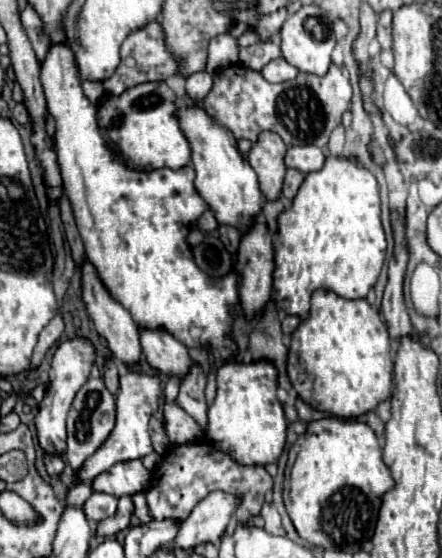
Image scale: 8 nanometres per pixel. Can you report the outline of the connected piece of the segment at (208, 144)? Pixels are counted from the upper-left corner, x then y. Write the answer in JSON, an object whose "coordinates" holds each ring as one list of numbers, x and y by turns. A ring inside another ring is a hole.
{"coordinates":[[198,105,178,109,178,121,190,143,190,161,196,169,196,191,210,205,218,223,234,225,240,229,240,233,246,233,254,217,262,211,262,193,254,169,250,167,248,159,238,151,238,141,234,139,234,135,230,135,230,131,226,131,226,127,214,123,214,119,210,119,210,115,206,115,206,111]]}

